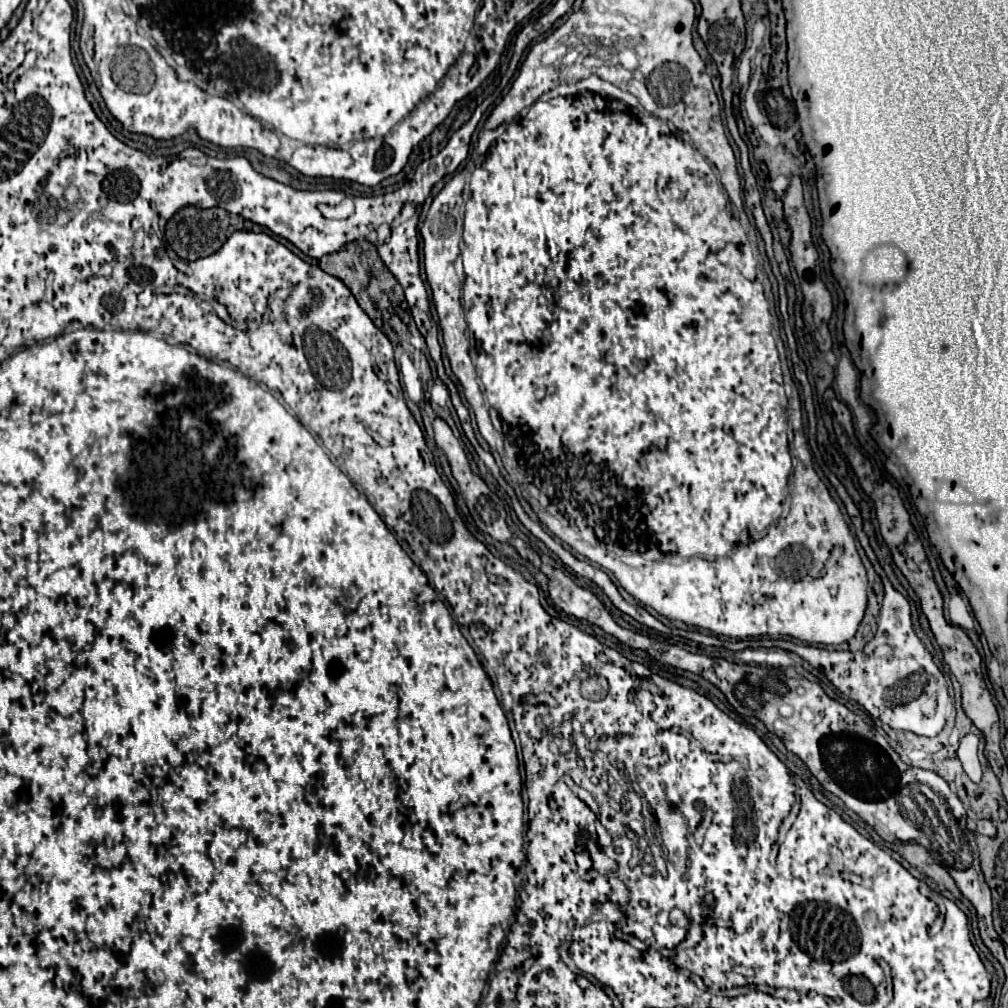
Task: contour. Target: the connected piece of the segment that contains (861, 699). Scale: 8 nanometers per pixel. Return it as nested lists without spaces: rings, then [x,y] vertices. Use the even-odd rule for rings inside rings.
[[[828,472],[828,479],[835,488],[838,496],[842,500],[846,511],[852,517],[854,529],[856,529],[856,537],[860,545],[864,547],[864,551],[873,568],[880,576],[884,587],[884,599],[880,607],[880,617],[878,617],[878,631],[874,635],[874,639],[862,649],[862,653],[848,653],[848,651],[828,651],[828,649],[820,649],[820,647],[812,647],[812,645],[796,645],[792,641],[782,641],[780,639],[745,639],[745,640],[721,640],[715,635],[701,633],[698,630],[685,631],[681,629],[672,629],[662,625],[656,617],[652,617],[644,607],[638,605],[630,605],[628,601],[624,601],[624,597],[620,595],[620,591],[616,589],[616,585],[612,583],[612,579],[600,569],[600,589],[610,597],[610,601],[626,615],[634,617],[638,623],[656,629],[660,633],[670,633],[669,636],[680,636],[689,640],[693,640],[701,645],[722,647],[732,651],[740,651],[745,648],[772,648],[778,647],[787,651],[792,651],[796,655],[800,655],[802,659],[806,659],[812,667],[818,667],[832,683],[836,689],[840,689],[844,695],[852,697],[854,701],[858,701],[870,715],[872,719],[880,719],[882,723],[890,725],[892,729],[902,729],[902,731],[912,731],[916,735],[922,737],[936,737],[948,719],[948,687],[946,687],[946,679],[944,673],[936,667],[936,663],[932,661],[932,655],[928,653],[928,649],[924,647],[924,643],[918,639],[918,635],[912,629],[912,617],[910,617],[910,603],[908,599],[896,591],[884,570],[880,566],[877,557],[870,547],[869,539],[862,531],[862,519],[860,519],[860,511],[855,505],[852,498],[847,493],[844,485],[840,480]],[[910,679],[914,679],[914,691],[908,691],[910,687]]]

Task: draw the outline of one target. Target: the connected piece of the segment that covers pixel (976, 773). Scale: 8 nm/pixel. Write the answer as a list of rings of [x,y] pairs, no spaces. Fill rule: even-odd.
[[[966,735],[962,737],[957,755],[962,765],[964,765],[964,771],[968,773],[968,777],[978,783],[982,779],[982,767],[980,767],[980,761],[978,761],[978,746],[980,739],[977,735]]]

